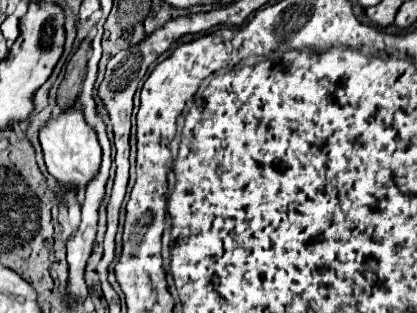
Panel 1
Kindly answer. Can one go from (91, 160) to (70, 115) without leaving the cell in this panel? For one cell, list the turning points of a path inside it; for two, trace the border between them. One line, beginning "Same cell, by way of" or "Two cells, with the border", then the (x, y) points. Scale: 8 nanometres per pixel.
Same cell, by way of (90, 149)

